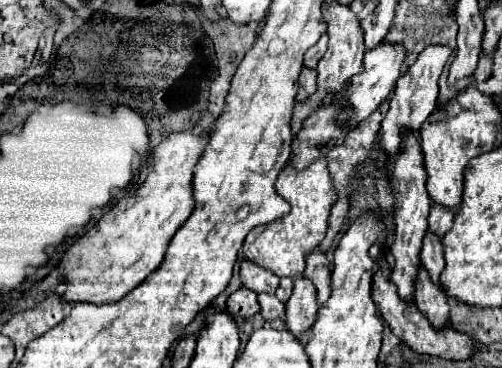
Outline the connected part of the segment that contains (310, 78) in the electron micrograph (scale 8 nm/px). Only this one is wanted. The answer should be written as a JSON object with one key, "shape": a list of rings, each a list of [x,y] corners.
{"shape":[[[303,66],[301,74],[299,74],[299,92],[297,92],[297,98],[305,100],[309,94],[313,94],[315,88],[317,88],[317,72],[309,70],[307,66]]]}

